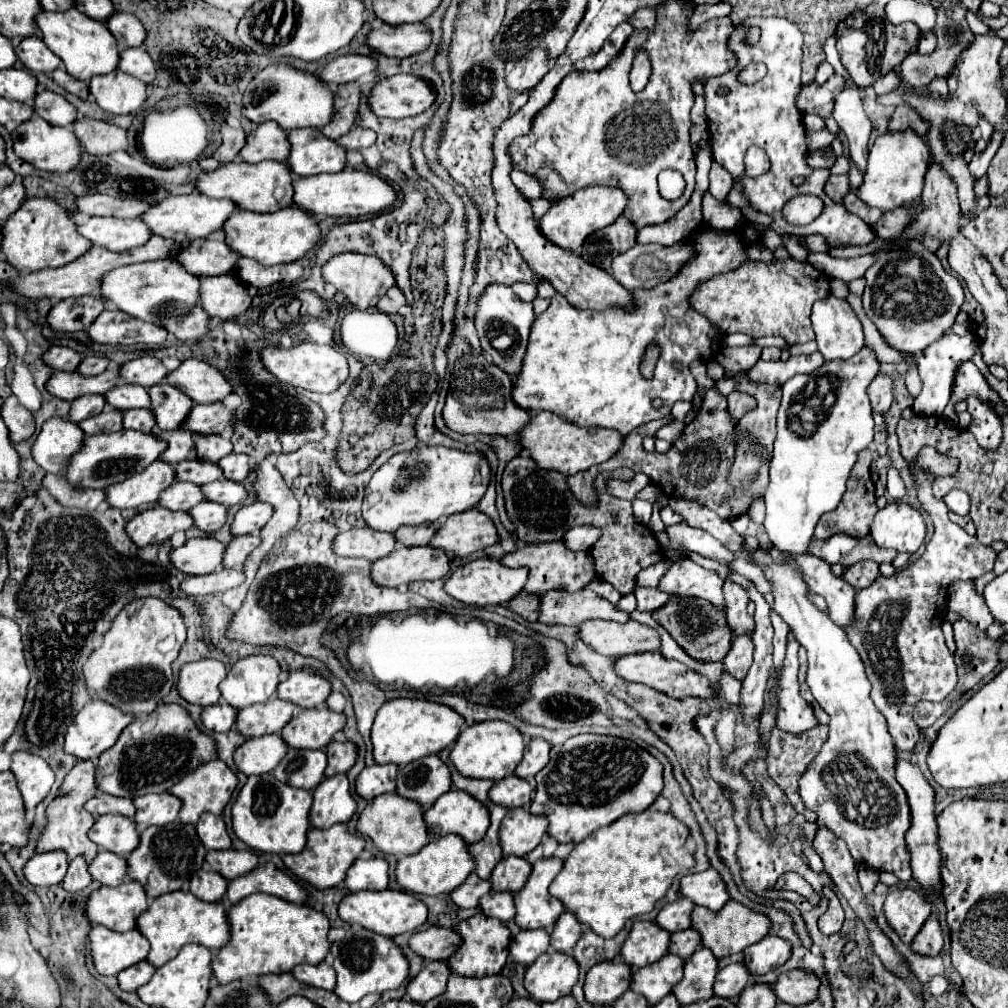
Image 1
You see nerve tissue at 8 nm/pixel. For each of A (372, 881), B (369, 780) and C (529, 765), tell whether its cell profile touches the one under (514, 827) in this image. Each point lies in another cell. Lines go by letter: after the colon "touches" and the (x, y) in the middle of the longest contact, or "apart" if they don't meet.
A: apart
B: apart
C: apart

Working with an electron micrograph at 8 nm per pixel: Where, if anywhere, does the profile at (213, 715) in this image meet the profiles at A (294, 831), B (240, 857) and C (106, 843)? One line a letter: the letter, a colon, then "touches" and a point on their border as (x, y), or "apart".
A: apart
B: apart
C: apart

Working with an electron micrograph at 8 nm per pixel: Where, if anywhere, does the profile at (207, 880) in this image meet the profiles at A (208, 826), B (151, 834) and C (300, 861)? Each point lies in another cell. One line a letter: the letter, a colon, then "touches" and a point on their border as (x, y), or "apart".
A: apart
B: touches (194, 875)
C: apart

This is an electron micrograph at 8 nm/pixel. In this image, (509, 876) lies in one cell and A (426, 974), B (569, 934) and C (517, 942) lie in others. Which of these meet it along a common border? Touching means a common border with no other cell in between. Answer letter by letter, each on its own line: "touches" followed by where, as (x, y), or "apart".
A: apart
B: apart
C: apart

